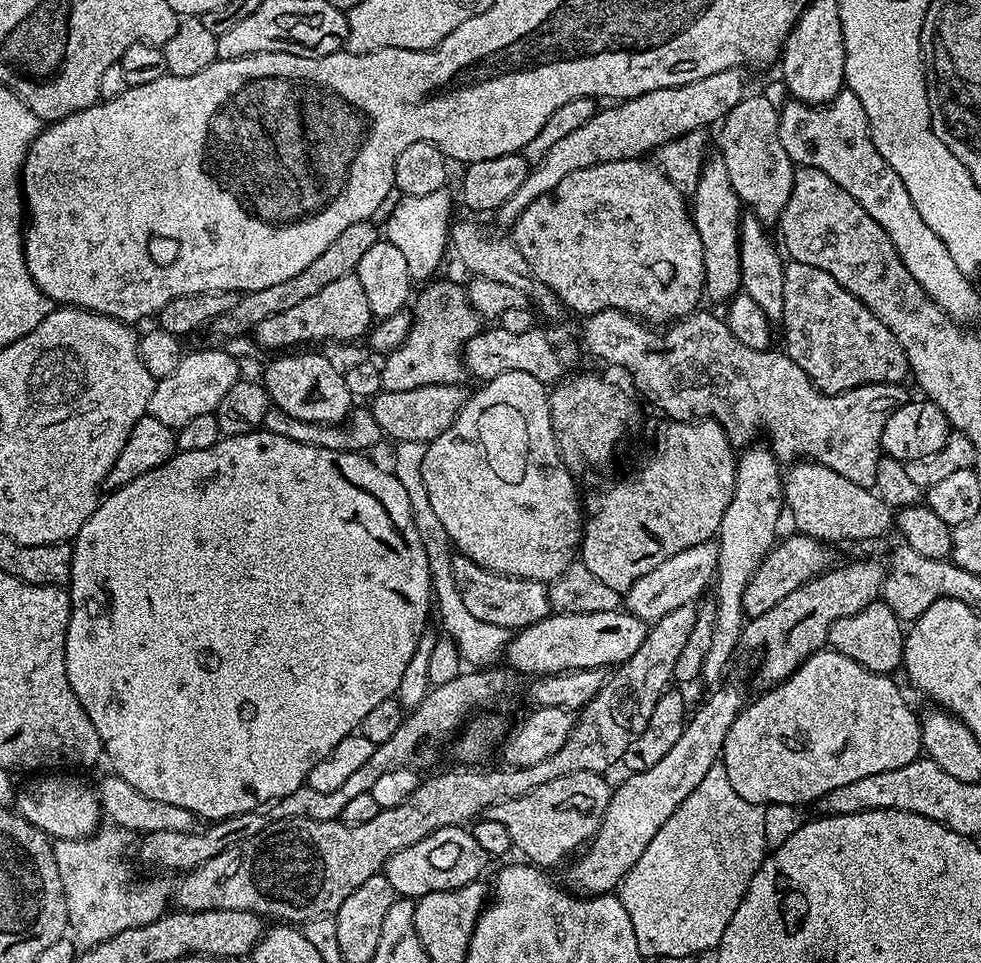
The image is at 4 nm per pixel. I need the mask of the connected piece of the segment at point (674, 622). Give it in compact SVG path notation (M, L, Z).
M695 603L679 606L649 627L642 646L638 646L638 650L634 650L634 654L630 654L630 658L609 675L602 690L598 690L598 694L594 694L594 698L590 698L590 702L586 702L586 706L579 709L570 730L570 738L566 738L566 746L550 754L546 762L515 770L501 766L502 768L492 768L489 772L479 772L476 766L460 766L464 768L458 769L457 772L440 772L429 780L428 777L421 779L420 785L414 790L414 794L410 794L410 798L406 798L406 802L382 808L378 814L374 814L374 818L370 818L370 822L362 822L362 826L353 828L340 820L274 820L257 830L250 839L244 840L235 848L228 848L187 873L183 877L184 881L180 885L177 883L174 888L178 900L180 896L179 907L186 912L205 912L215 908L256 912L261 918L273 916L273 921L291 922L300 926L305 920L335 914L342 902L346 902L346 898L350 898L350 894L354 894L354 890L358 890L358 886L366 882L366 878L377 875L383 869L385 860L398 850L414 846L414 842L422 842L422 838L434 834L434 830L467 825L490 806L530 794L530 790L566 774L607 773L607 768L623 761L626 746L630 746L630 742L634 742L634 738L638 738L638 734L646 730L646 722L650 722L650 714L654 714L658 698L669 691L673 683L674 662L678 662L678 654L682 654L682 649L690 638L690 630L694 630L696 610Z

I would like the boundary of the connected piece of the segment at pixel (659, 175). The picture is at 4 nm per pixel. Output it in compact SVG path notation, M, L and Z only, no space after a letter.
M637 158L634 160L615 160L614 162L602 162L601 164L595 164L594 166L586 166L585 168L579 168L574 170L574 174L566 174L566 178L562 178L562 182L558 182L558 186L554 186L549 192L543 192L537 200L530 202L530 206L526 206L526 210L517 218L515 224L510 228L510 239L512 243L518 246L518 250L522 254L522 258L526 258L526 266L532 274L538 277L543 284L550 286L550 290L559 298L561 305L565 309L573 308L576 312L581 312L581 317L587 318L596 312L602 310L618 310L619 312L627 312L630 316L635 316L637 320L643 320L652 326L667 326L675 321L683 320L684 317L689 316L691 312L697 311L701 307L700 296L705 295L704 291L704 251L702 250L702 238L699 237L698 230L696 229L696 223L692 221L692 213L690 211L689 201L684 201L681 185L675 184L667 174L664 173L663 167L657 166L656 168L652 164L647 164L649 161L644 158Z

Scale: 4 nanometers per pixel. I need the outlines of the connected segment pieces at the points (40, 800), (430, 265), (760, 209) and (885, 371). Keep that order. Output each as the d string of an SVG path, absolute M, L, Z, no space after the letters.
M50 772L39 776L42 777L32 779L17 791L14 798L17 812L56 840L76 840L92 835L102 820L97 791L76 774Z
M441 190L425 196L403 195L382 225L383 235L403 255L414 282L428 282L437 275L444 252L450 248L450 225L453 223L452 200Z
M745 95L743 100L726 114L719 125L720 148L718 155L726 162L726 174L730 174L730 182L738 194L741 205L750 207L751 215L764 221L765 225L772 226L779 221L780 216L786 210L786 202L790 202L790 194L794 186L796 168L793 165L790 154L782 147L780 137L780 108L772 105L764 96Z
M797 260L785 263L782 327L786 354L802 366L819 392L848 392L865 382L900 382L909 375L898 338L859 298L818 266Z

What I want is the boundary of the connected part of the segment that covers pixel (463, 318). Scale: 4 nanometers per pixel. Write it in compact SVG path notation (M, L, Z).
M452 280L428 282L424 288L424 316L417 315L412 322L412 329L408 337L393 352L383 357L380 369L382 370L382 389L386 392L394 390L418 390L418 386L438 386L439 384L460 384L466 376L464 366L464 344L474 338L476 332L481 331L482 317L468 304L468 294Z

